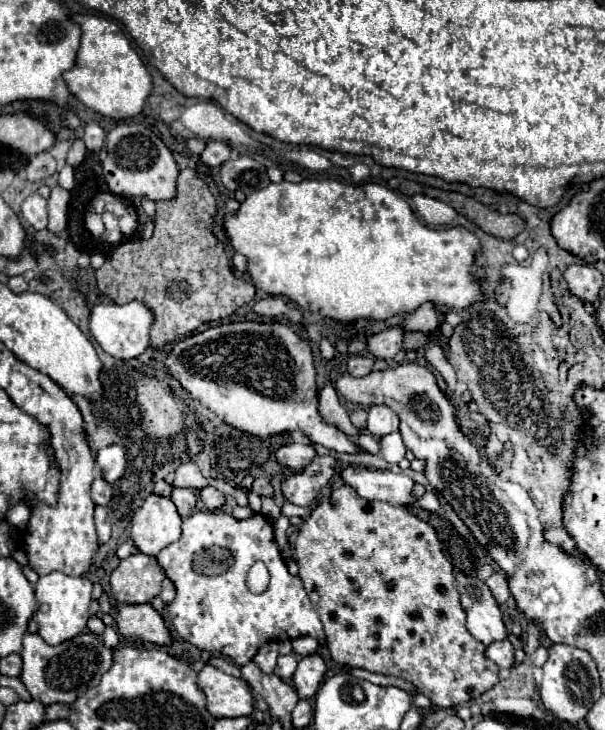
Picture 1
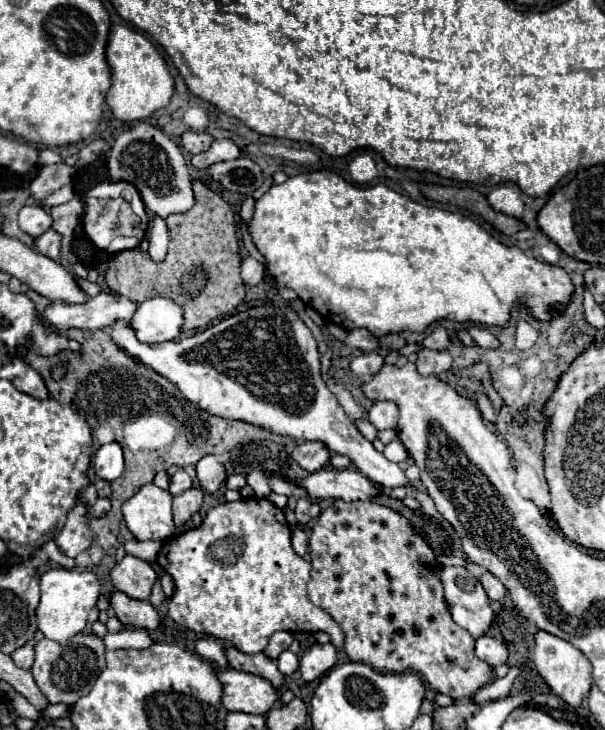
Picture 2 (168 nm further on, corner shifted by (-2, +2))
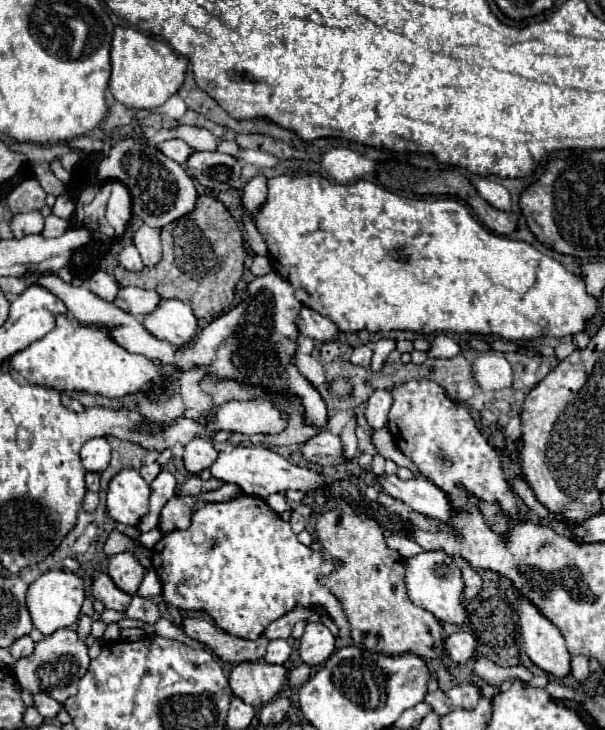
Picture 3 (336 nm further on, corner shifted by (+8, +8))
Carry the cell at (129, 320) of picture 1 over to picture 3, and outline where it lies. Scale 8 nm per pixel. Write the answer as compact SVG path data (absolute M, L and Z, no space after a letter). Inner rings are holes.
M165 300L161 302L161 310L157 310L157 314L145 316L145 328L155 338L167 340L179 348L197 336L199 322L189 304L181 300Z

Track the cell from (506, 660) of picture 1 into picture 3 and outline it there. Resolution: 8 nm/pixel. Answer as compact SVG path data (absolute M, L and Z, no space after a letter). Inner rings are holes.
M457 632L451 634L445 642L443 642L443 652L445 658L457 662L457 664L465 664L473 652L475 652L475 638L467 632Z

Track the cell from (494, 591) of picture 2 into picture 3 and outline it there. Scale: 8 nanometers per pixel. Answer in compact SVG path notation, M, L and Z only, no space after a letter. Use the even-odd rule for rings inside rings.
M463 564L463 566L461 566L461 572L463 572L463 582L465 582L463 594L465 594L467 600L471 600L471 598L475 598L475 596L481 592L483 580L481 580L481 576L479 576L469 564Z

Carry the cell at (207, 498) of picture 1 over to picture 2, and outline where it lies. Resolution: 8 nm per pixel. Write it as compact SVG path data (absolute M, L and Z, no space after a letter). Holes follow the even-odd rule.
M205 456L197 462L197 478L205 492L215 494L225 480L225 468L215 456Z

